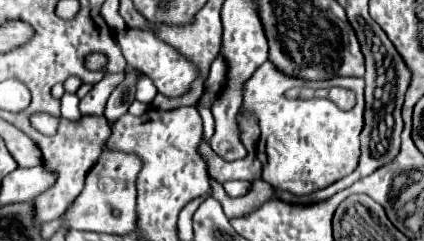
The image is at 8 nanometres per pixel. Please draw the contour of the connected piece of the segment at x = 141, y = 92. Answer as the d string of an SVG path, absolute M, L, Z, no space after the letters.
M143 74L143 78L139 80L141 84L137 86L137 94L135 94L135 98L139 100L139 102L151 102L155 96L157 96L157 88L153 86L153 82Z

